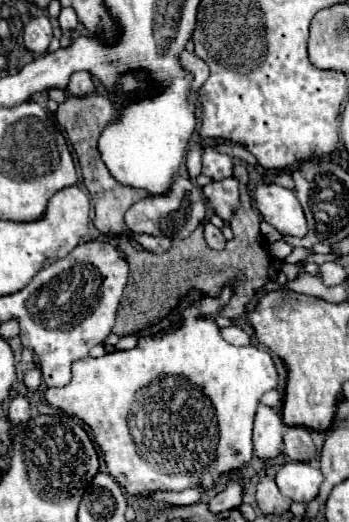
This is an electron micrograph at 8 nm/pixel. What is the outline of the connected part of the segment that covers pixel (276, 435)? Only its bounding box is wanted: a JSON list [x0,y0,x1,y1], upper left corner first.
[253,404,285,460]

